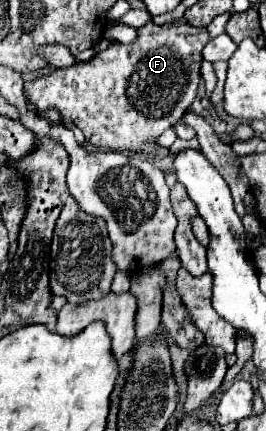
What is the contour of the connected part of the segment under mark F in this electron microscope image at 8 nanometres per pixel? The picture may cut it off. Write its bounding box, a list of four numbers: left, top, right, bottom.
[25,21,209,157]

